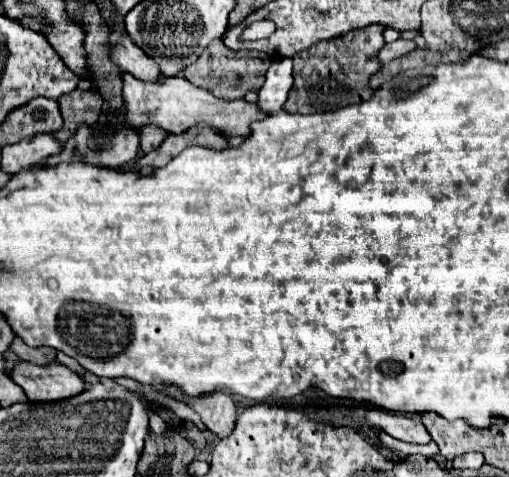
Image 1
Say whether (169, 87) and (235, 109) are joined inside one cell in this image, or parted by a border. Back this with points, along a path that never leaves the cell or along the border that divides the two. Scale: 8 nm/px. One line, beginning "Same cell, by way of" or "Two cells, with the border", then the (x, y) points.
Same cell, by way of (202, 105)

